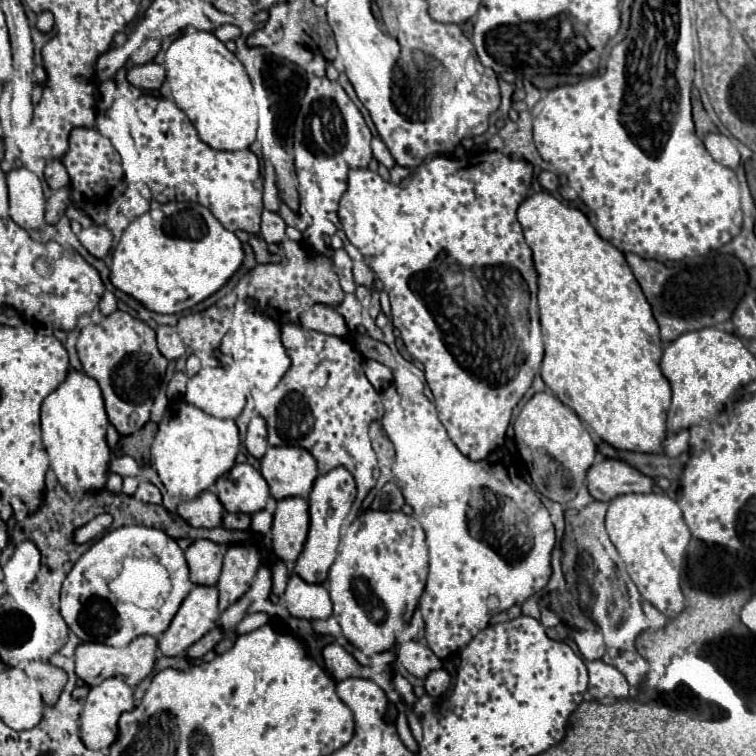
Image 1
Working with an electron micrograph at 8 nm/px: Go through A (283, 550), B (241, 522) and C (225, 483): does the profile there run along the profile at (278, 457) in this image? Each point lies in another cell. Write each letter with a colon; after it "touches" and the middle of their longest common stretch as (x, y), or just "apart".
A: touches (292, 496)
B: apart
C: touches (264, 480)

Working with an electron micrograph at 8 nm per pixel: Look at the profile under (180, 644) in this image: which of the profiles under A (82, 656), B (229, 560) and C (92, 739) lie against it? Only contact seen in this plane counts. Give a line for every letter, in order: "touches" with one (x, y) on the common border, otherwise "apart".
A: touches (158, 645)
B: touches (217, 598)
C: apart

